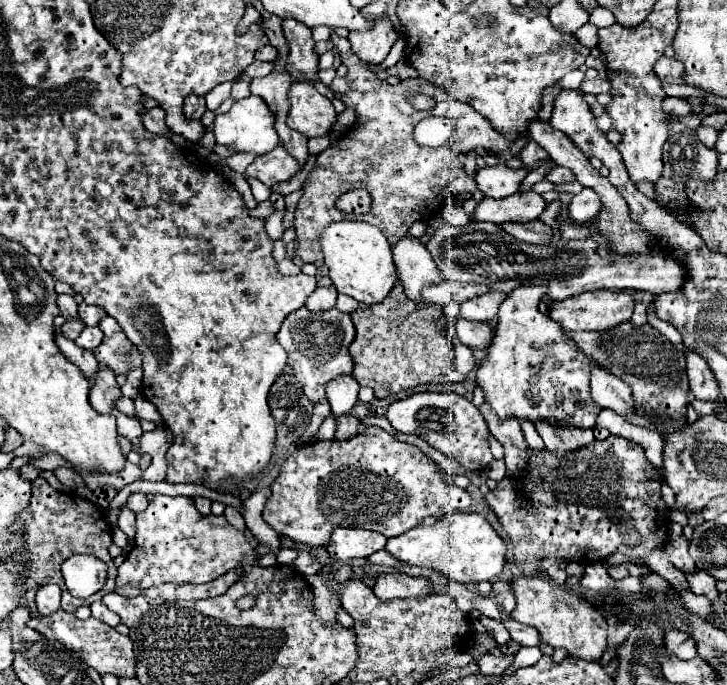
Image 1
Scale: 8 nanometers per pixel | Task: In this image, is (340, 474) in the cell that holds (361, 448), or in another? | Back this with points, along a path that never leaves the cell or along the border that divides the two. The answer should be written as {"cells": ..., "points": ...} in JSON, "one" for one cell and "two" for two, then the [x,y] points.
{"cells":"one","points":[[353,462],[342,474]]}

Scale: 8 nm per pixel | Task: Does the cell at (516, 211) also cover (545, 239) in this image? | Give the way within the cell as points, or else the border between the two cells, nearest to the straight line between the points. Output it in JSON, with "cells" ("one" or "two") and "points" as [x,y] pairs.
{"cells":"two","points":[[502,225],[503,223],[508,222],[528,223],[529,221],[535,221],[535,219],[538,219]]}

